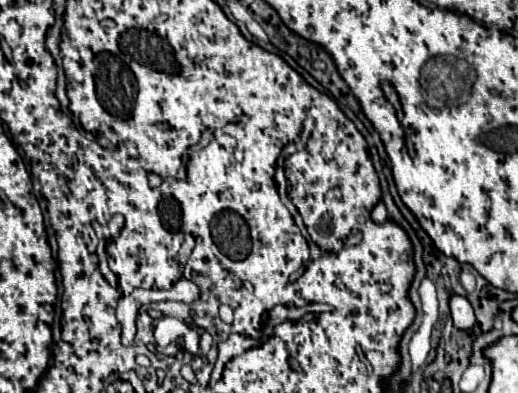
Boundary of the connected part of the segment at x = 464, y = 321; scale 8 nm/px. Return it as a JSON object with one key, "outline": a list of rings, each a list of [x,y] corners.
{"outline":[[[451,295],[449,297],[449,309],[451,309],[451,317],[453,317],[455,327],[459,327],[459,329],[471,329],[473,327],[473,309],[465,297]]]}

